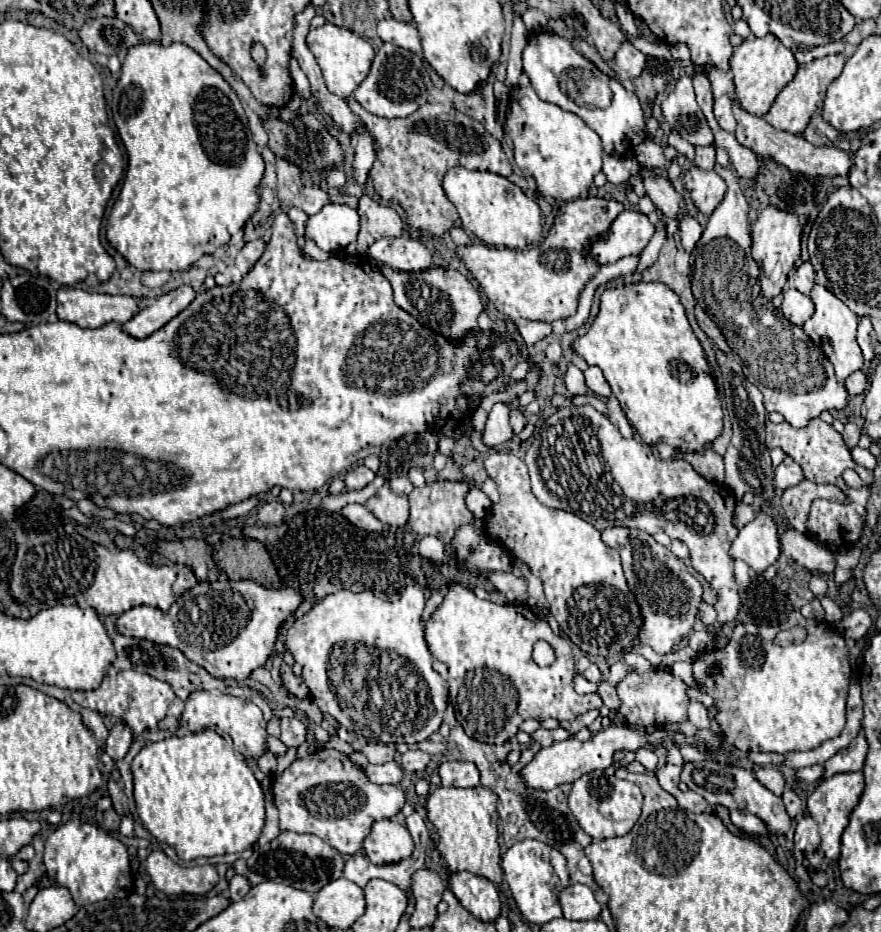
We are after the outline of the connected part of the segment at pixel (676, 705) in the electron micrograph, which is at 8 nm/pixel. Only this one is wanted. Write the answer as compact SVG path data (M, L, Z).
M652 667L646 673L630 671L626 677L616 685L618 697L620 697L620 709L618 715L624 717L624 721L630 727L636 729L648 729L648 727L668 727L670 723L684 723L688 721L688 695L686 695L686 683L672 675L668 669L656 669Z

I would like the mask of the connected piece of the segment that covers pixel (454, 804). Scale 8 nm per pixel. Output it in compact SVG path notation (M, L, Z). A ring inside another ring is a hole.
M478 785L470 789L458 787L436 787L426 803L428 819L438 831L438 851L446 859L452 871L470 871L474 875L490 879L502 893L504 873L500 867L500 845L498 845L498 795Z

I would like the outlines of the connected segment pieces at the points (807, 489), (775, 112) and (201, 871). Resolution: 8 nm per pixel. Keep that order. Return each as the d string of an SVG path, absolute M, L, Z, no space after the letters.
M802 481L796 487L790 487L782 493L781 505L785 517L794 529L806 533L806 521L810 515L810 503L816 498L827 497L833 501L846 501L838 487L832 484L816 484Z
M834 53L834 55L822 57L822 59L814 59L806 65L800 65L796 77L778 93L772 109L764 115L764 119L774 129L784 129L788 133L798 133L800 135L806 129L806 125L810 121L810 115L818 109L818 103L822 103L828 83L832 83L842 73L846 57L848 57L846 53Z
M152 851L146 859L146 873L156 889L166 895L204 895L218 883L214 865L182 867L174 863L164 851Z

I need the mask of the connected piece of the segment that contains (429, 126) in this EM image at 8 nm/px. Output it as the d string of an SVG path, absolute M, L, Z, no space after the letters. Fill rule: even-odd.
M424 103L416 113L404 119L382 119L364 109L360 109L358 115L380 145L378 159L370 171L376 193L386 201L396 201L406 211L410 229L442 235L458 221L458 211L442 189L442 179L450 167L462 165L502 177L512 175L512 165L498 145L498 139L450 103Z

